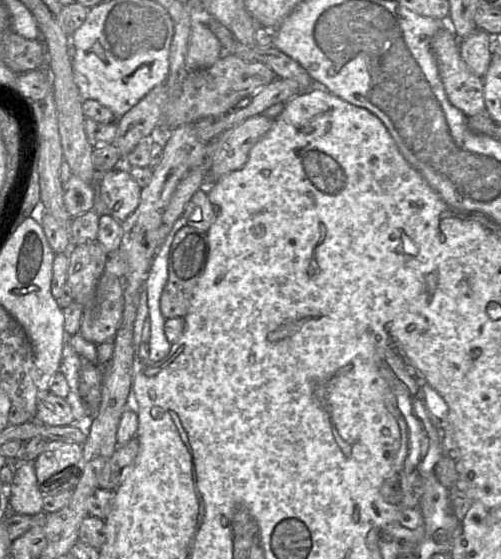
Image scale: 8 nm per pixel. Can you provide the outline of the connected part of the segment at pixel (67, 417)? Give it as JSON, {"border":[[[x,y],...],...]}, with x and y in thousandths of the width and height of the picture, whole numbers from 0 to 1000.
{"border":[[[100,698],[76,699],[70,751],[102,762],[152,760],[144,733],[130,712],[106,705]]]}

